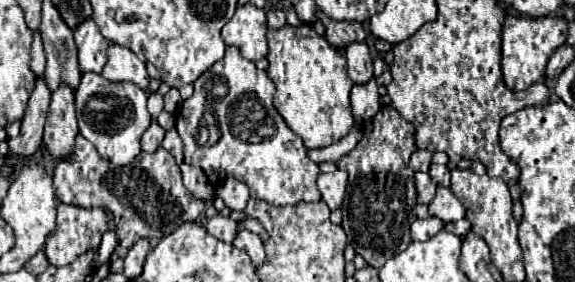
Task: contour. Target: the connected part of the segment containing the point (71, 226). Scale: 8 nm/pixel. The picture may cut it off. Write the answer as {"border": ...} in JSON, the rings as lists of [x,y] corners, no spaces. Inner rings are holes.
{"border":[[[60,203],[60,205],[58,205],[56,231],[54,231],[52,235],[48,235],[46,245],[44,245],[44,253],[46,253],[46,257],[48,257],[48,261],[50,261],[52,265],[68,265],[68,263],[72,263],[78,255],[86,253],[88,249],[98,249],[100,239],[102,239],[102,235],[104,235],[106,231],[110,231],[106,209],[102,209],[102,207],[84,209],[84,207]]]}

